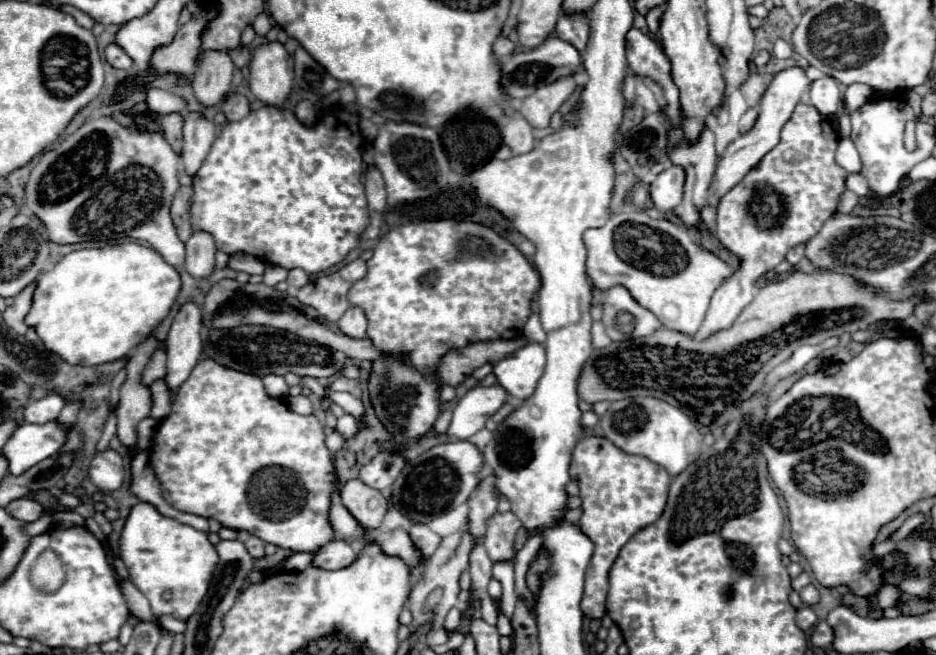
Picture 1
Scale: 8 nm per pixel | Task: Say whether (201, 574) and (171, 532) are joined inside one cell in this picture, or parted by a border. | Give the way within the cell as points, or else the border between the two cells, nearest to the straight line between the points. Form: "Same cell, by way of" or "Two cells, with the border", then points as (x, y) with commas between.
Same cell, by way of (173, 563)

